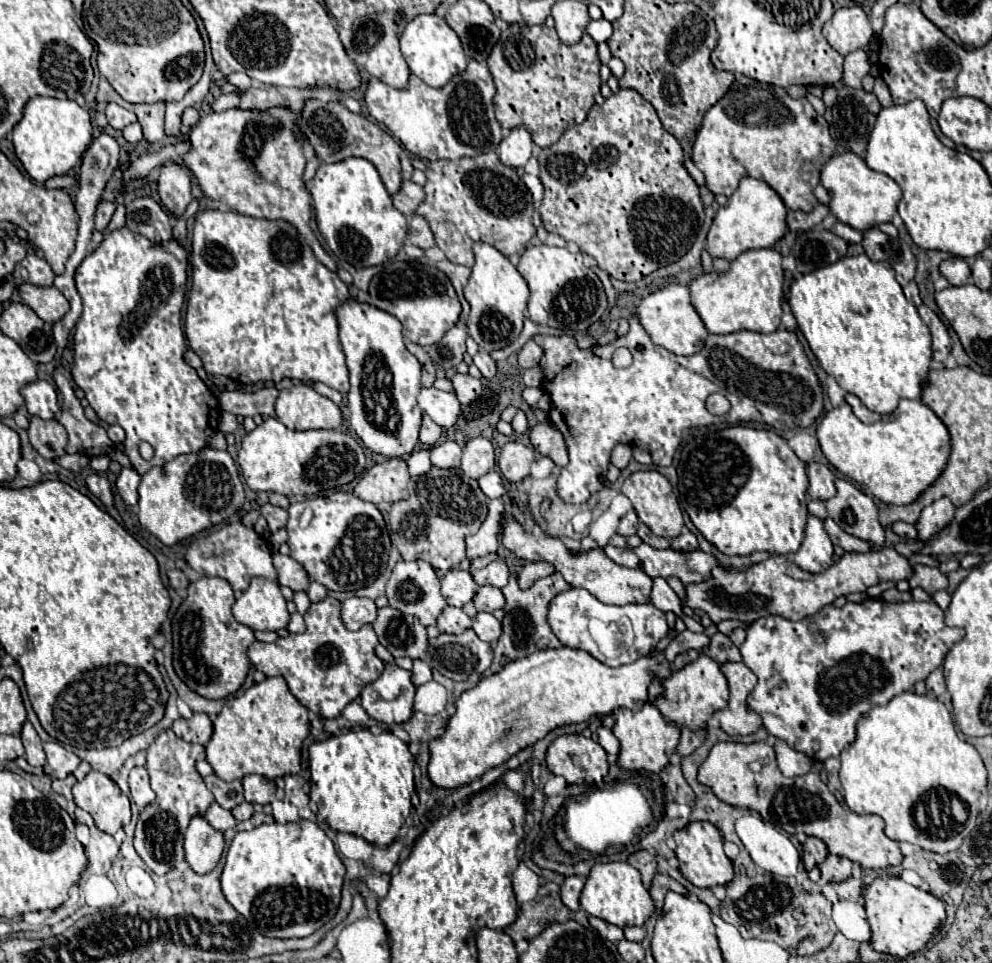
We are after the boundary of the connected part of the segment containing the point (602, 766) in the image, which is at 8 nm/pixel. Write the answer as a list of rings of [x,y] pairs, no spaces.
[[[583,735],[557,737],[547,751],[547,767],[551,773],[565,777],[567,783],[587,783],[587,785],[601,785],[603,777],[609,771],[605,749],[597,741],[587,739]]]

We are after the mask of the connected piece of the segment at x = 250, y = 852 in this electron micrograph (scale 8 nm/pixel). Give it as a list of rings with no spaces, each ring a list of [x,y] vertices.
[[[299,819],[295,823],[263,823],[251,831],[241,831],[229,845],[225,867],[221,873],[221,889],[225,899],[265,937],[291,939],[307,937],[325,923],[329,923],[339,907],[341,885],[345,867],[335,851],[333,841],[323,833],[323,829],[313,823]]]

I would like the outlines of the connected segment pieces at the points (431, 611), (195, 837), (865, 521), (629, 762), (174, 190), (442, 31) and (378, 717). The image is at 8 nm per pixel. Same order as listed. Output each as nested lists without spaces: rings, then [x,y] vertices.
[[[417,559],[417,561],[399,561],[387,581],[387,599],[389,599],[389,607],[413,615],[417,617],[423,625],[435,625],[437,617],[441,615],[441,611],[447,607],[445,597],[439,591],[439,577],[435,573],[435,569]]]
[[[193,817],[185,831],[185,859],[195,873],[209,873],[215,869],[225,841],[223,833],[213,829],[205,817]]]
[[[837,479],[835,487],[837,495],[825,501],[829,517],[849,535],[881,547],[885,543],[885,529],[877,519],[877,507],[873,499],[847,479]]]
[[[645,703],[643,709],[639,709],[639,711],[617,709],[613,733],[621,743],[619,765],[627,771],[643,769],[643,771],[659,773],[669,763],[669,757],[675,753],[675,747],[679,743],[679,727],[675,723],[667,721],[653,703]]]
[[[169,161],[161,167],[157,177],[157,191],[163,207],[173,217],[181,217],[193,199],[189,173],[177,161]]]
[[[417,15],[413,21],[409,21],[401,35],[401,53],[411,73],[429,87],[443,87],[449,83],[449,79],[467,69],[467,55],[463,53],[457,33],[439,15]]]
[[[387,663],[383,675],[361,691],[361,705],[379,723],[405,723],[413,715],[413,673]]]

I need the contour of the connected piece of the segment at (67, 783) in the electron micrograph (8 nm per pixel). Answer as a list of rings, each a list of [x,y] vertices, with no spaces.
[[[73,774],[69,775],[67,779],[63,779],[63,781],[59,781],[59,779],[53,779],[51,787],[53,791],[59,793],[59,795],[63,795],[67,801],[71,801],[73,799],[72,788],[77,783],[77,780]]]

